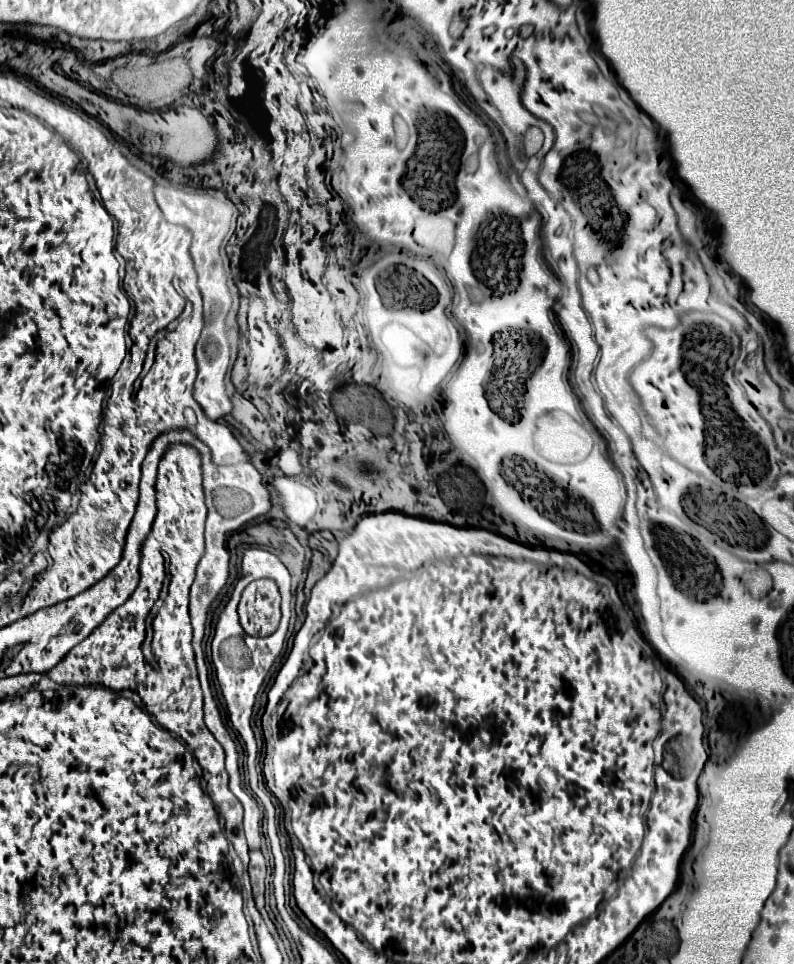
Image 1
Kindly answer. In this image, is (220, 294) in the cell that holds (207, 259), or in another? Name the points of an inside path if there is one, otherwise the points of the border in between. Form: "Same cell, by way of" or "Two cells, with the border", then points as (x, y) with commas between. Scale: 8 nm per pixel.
Same cell, by way of (207, 285)

